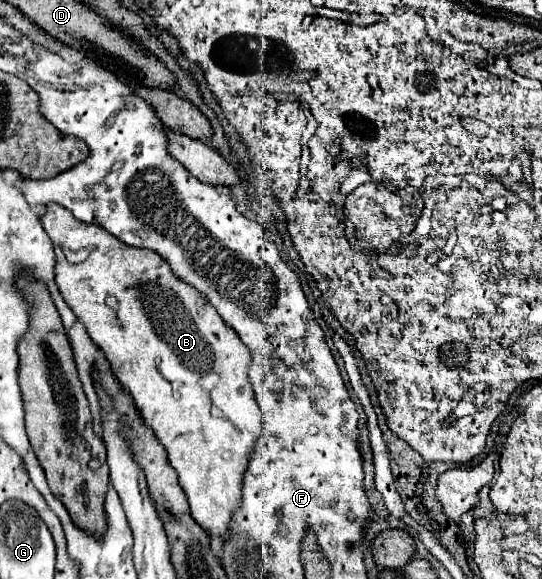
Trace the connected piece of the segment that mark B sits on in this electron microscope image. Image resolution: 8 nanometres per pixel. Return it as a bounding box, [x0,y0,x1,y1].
[41,203,263,543]

